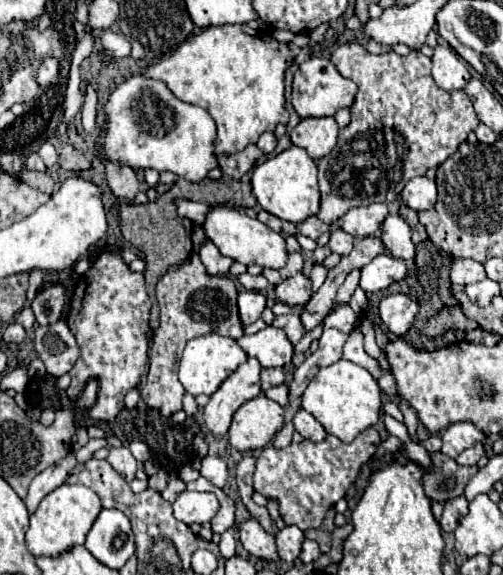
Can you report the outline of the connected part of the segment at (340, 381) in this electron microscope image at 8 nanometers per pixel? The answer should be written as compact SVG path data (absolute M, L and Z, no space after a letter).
M338 360L314 376L302 394L302 408L310 412L328 434L338 436L342 442L352 442L362 430L374 426L382 412L382 392L376 378L362 366Z

